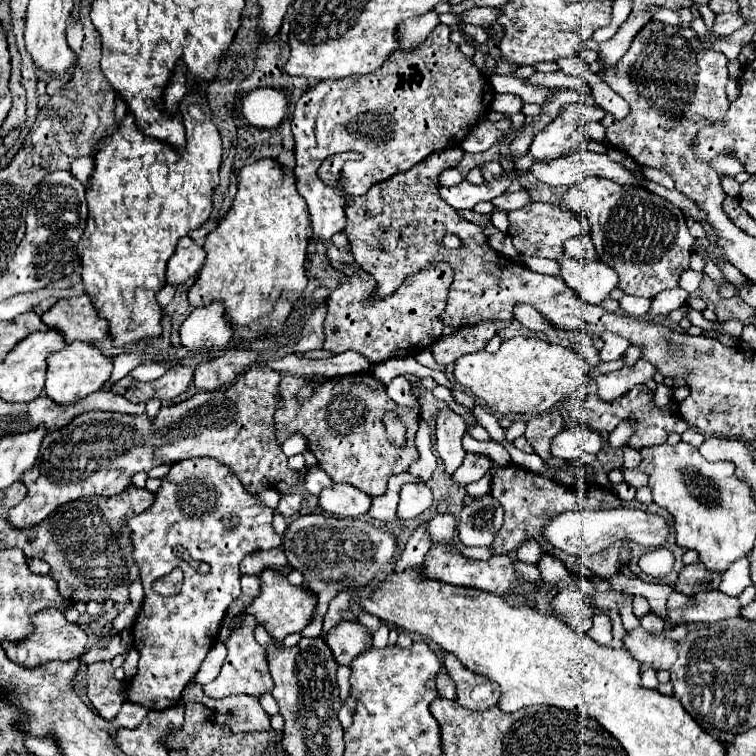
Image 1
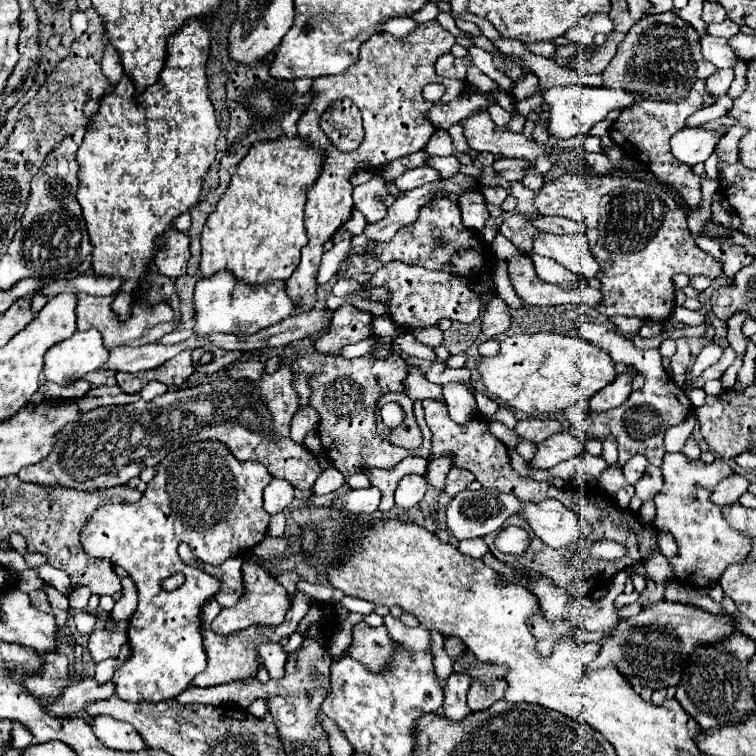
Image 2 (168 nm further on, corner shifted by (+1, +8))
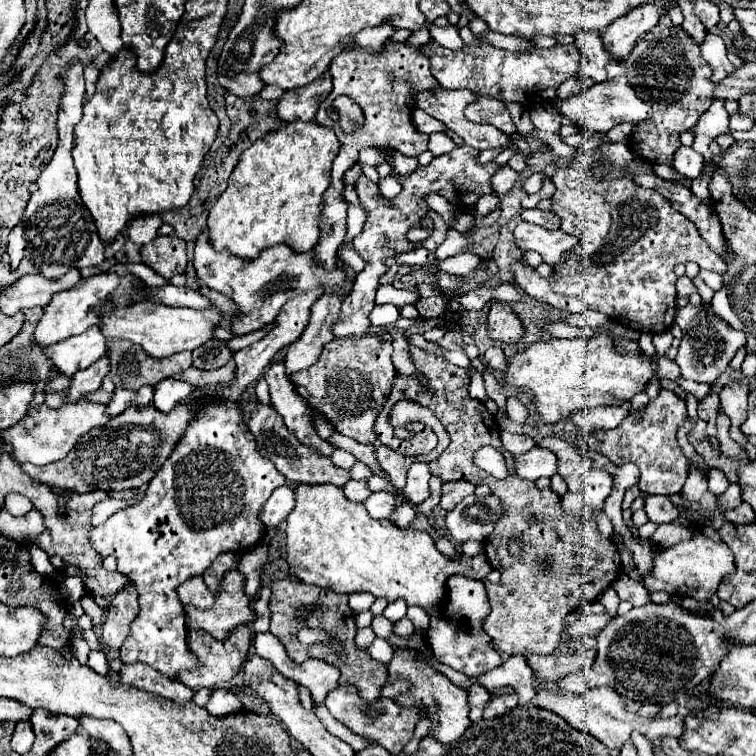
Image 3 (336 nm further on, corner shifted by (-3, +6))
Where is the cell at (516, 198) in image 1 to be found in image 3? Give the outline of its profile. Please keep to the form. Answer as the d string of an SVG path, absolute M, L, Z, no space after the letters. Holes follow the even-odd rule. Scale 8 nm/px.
M486 194L484 198L480 198L480 202L476 204L476 216L486 216L492 210L496 210L500 204L500 198L496 194Z

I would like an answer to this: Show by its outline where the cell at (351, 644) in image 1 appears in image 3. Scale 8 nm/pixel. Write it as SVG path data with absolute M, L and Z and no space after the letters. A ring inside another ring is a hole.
M396 648L394 652L394 658L392 662L388 664L388 674L390 678L408 678L412 682L412 688L398 696L396 702L400 702L400 706L410 706L412 702L424 702L424 706L428 706L428 714L424 714L424 718L430 718L432 720L432 730L430 730L430 736L436 738L438 742L442 744L450 744L454 740L458 740L466 730L468 726L472 724L470 718L468 718L468 692L454 686L444 674L436 672L434 668L430 668L430 664L418 656L414 656L410 650L404 650L404 648Z

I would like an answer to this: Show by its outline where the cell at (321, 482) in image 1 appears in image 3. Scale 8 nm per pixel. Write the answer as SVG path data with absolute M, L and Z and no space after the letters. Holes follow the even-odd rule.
M350 480L342 490L344 490L346 498L352 502L364 502L372 494L372 490L368 488L368 484L364 480Z

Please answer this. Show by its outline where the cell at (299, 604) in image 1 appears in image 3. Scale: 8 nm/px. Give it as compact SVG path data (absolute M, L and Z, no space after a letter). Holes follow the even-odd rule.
M230 570L222 578L222 588L216 592L216 602L208 610L196 610L196 606L184 606L188 614L188 630L200 628L212 638L226 638L236 626L252 622L254 610L250 608L250 598L242 590L242 574Z

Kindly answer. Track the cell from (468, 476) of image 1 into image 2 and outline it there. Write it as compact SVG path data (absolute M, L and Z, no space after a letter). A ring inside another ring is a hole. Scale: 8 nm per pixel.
M452 466L450 472L448 472L448 478L446 478L446 486L444 486L444 492L448 496L456 496L458 492L466 490L466 486L474 480L472 472L464 470L464 468L458 468L458 466Z

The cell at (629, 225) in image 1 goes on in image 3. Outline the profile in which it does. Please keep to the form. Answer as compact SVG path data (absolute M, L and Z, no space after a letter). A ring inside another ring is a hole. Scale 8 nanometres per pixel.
M628 142L620 144L600 144L600 150L595 150L592 156L587 153L579 153L570 158L566 164L562 164L556 174L552 176L552 182L556 184L556 194L552 196L552 212L560 218L562 230L566 234L572 234L578 238L578 244L572 252L566 254L564 264L554 266L554 274L550 278L540 278L534 268L524 266L522 260L516 260L512 270L516 272L516 284L522 288L524 294L532 296L538 302L550 304L558 310L566 310L572 314L582 314L586 310L598 310L612 318L618 324L624 324L626 328L638 330L638 332L666 332L676 314L676 274L674 264L686 264L696 262L704 270L712 270L718 274L726 272L726 264L710 250L710 246L702 240L696 226L684 218L680 212L676 212L670 202L658 194L656 190L646 190L642 186L636 186L630 178L622 177L616 180L598 178L594 176L592 168L596 165L615 168L627 167L635 158L635 154Z

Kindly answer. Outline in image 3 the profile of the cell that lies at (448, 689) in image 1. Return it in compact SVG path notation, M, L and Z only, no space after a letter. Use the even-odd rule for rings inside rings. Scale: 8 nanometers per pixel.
M472 686L468 690L468 700L470 700L470 720L472 722L478 722L482 720L482 710L486 706L486 700L488 700L490 692L482 686Z

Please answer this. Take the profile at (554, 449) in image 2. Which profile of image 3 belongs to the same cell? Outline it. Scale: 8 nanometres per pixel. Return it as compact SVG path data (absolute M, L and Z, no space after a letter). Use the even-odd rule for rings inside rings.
M536 446L524 454L514 456L514 468L516 468L516 474L524 480L534 482L542 476L552 478L556 474L556 456Z

